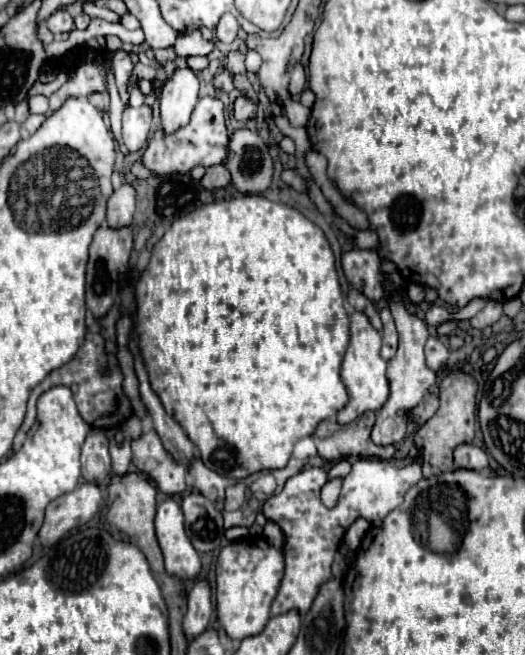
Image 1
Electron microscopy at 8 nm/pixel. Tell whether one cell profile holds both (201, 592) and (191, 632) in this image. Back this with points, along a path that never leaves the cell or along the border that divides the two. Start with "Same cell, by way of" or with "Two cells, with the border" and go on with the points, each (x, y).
Same cell, by way of (192, 605)

